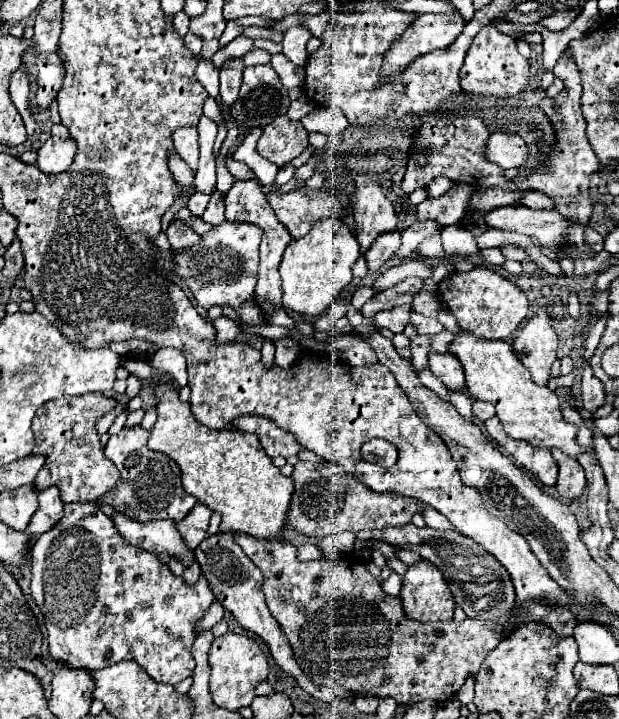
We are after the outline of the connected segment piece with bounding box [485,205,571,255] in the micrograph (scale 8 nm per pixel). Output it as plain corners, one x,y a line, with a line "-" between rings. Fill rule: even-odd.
525,205
513,207
499,207
485,215
489,227
517,231
529,237
537,237
541,247
549,249
557,255
557,243
561,243
561,235
569,231
569,219
561,219
557,211
533,211

